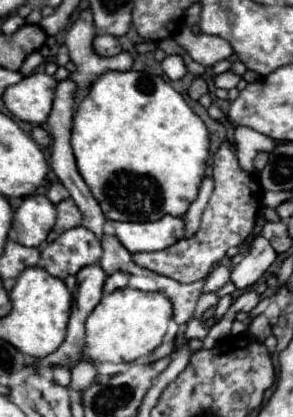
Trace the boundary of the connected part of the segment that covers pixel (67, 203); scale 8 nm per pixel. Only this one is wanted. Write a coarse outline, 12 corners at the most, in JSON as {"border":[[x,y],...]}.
{"border":[[71,199],[57,205],[57,223],[47,241],[81,225],[81,213]]}

